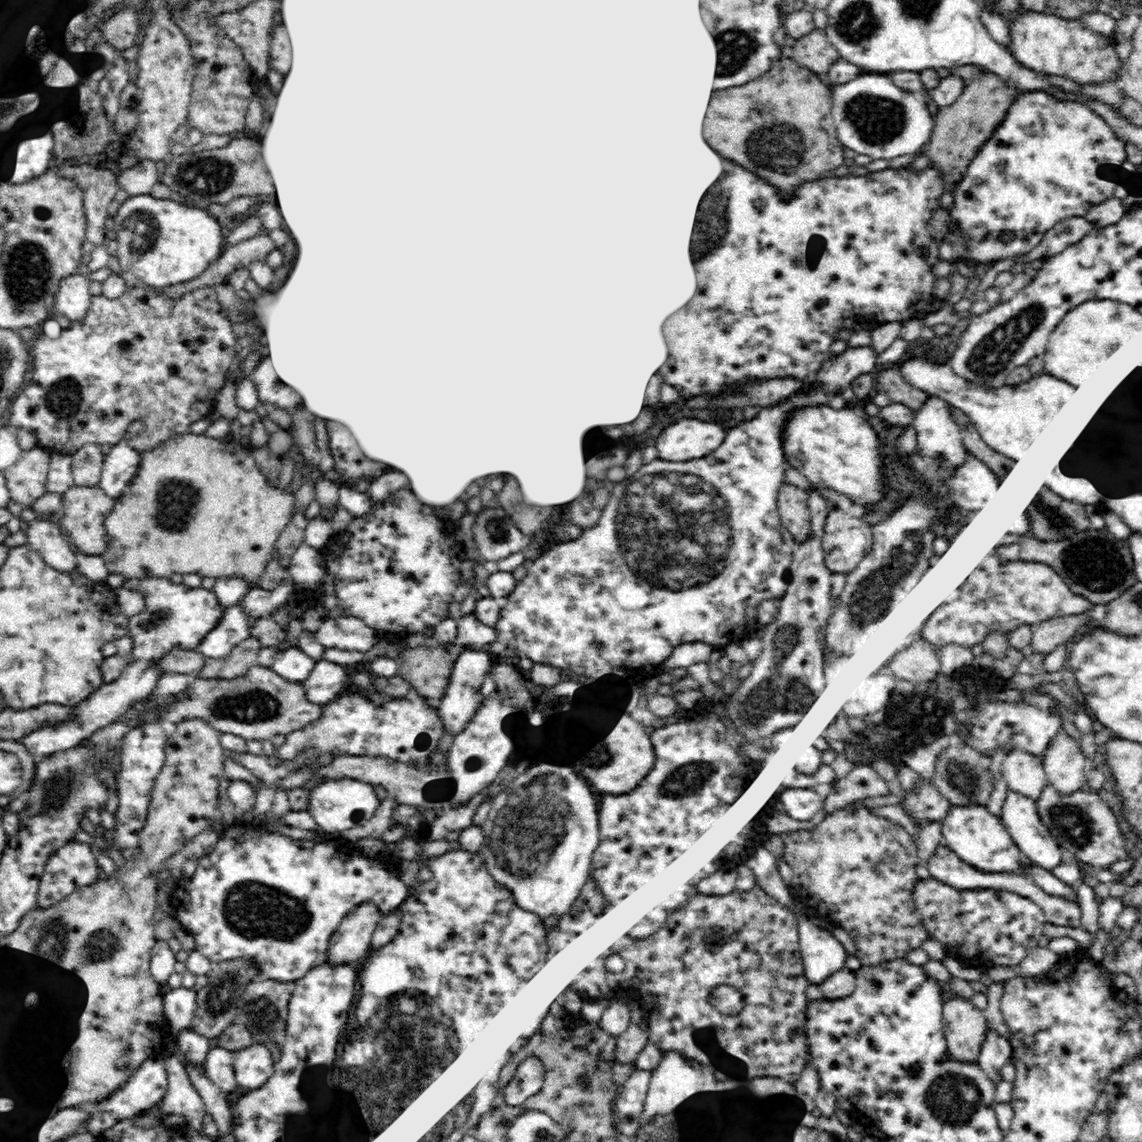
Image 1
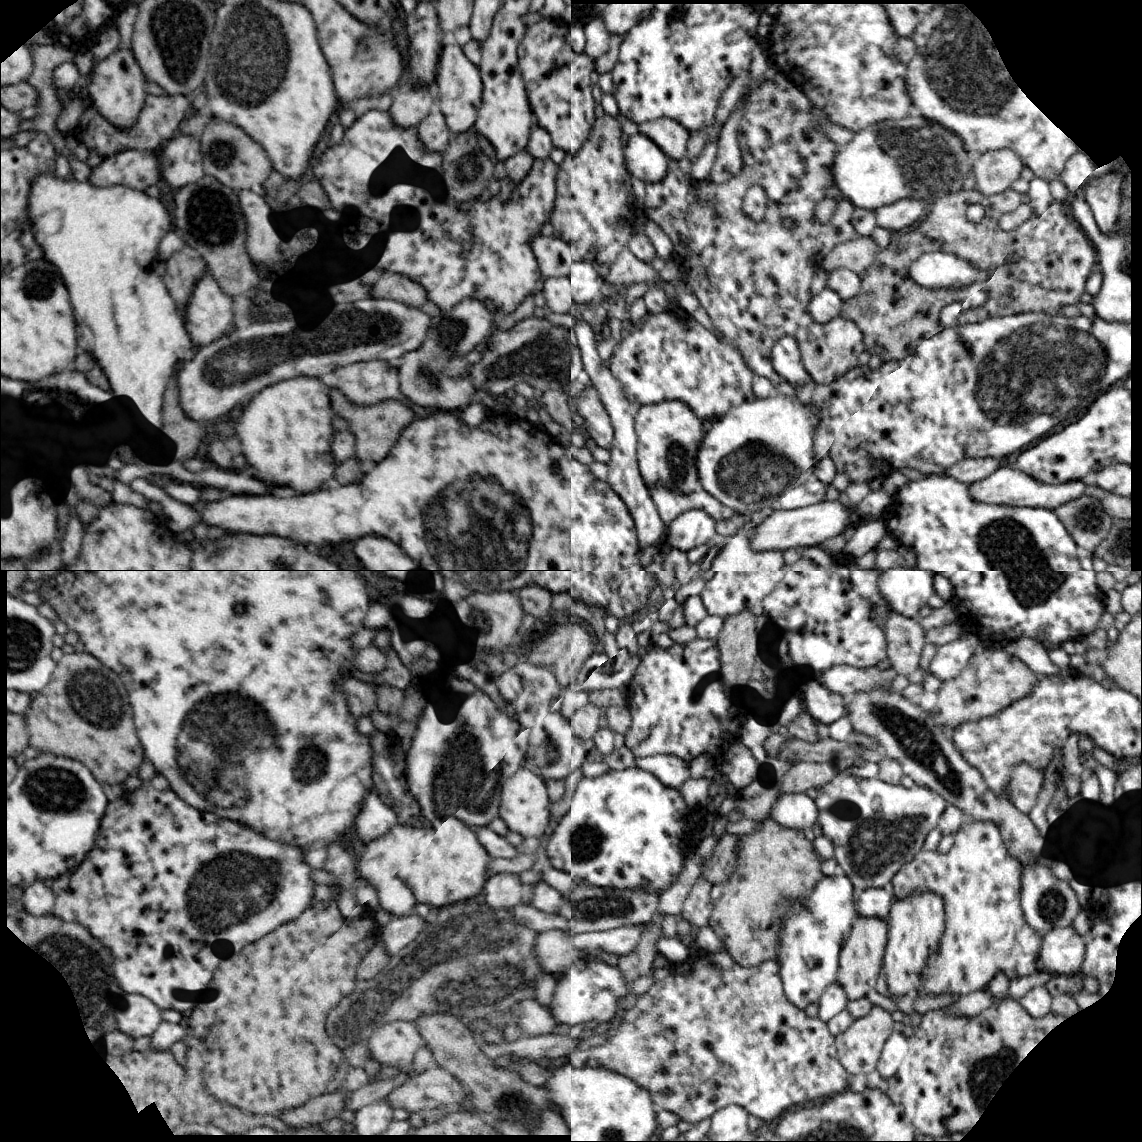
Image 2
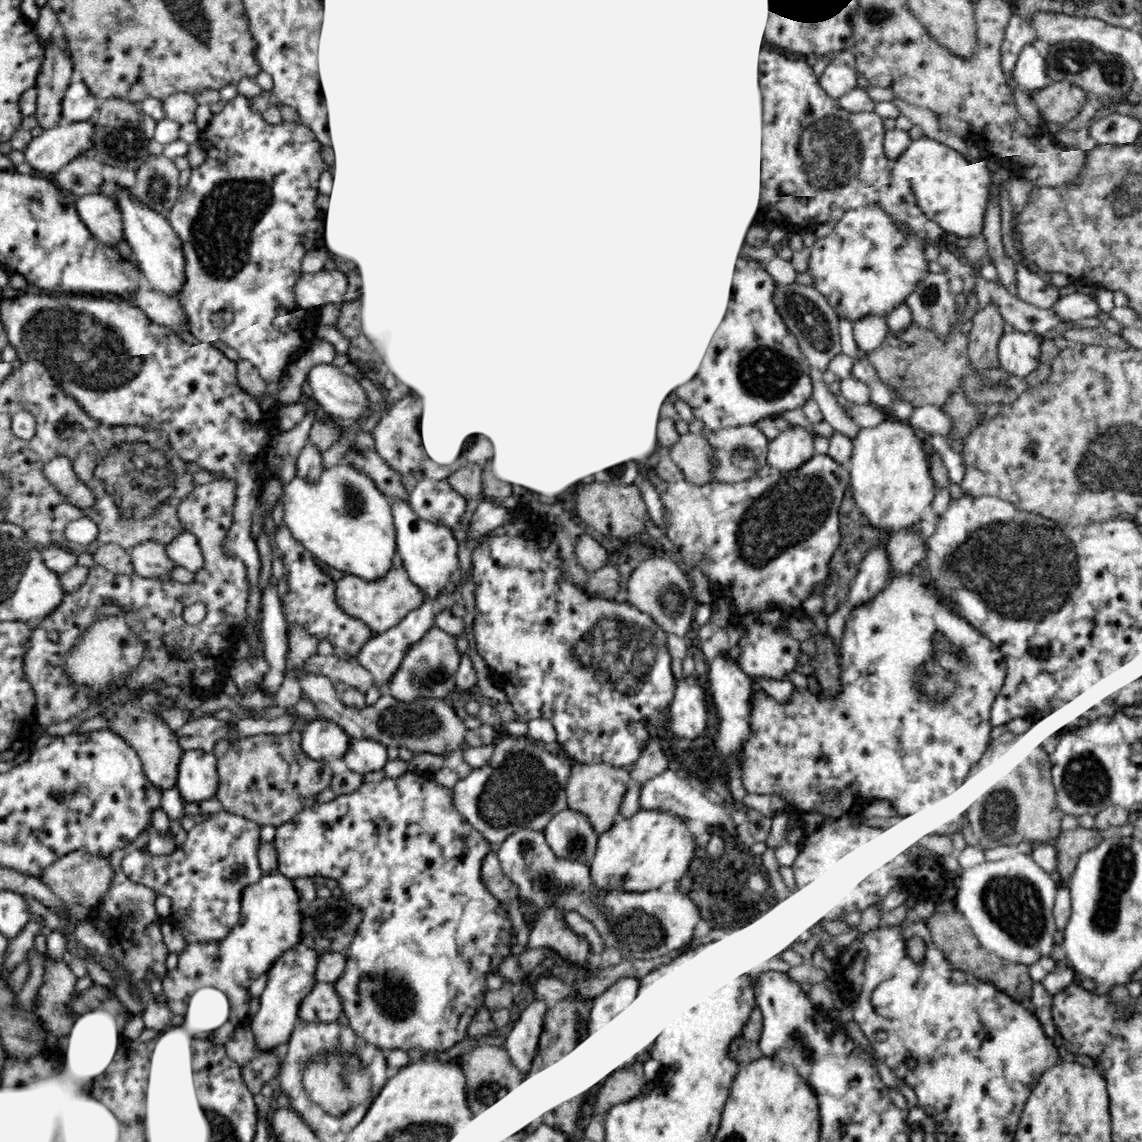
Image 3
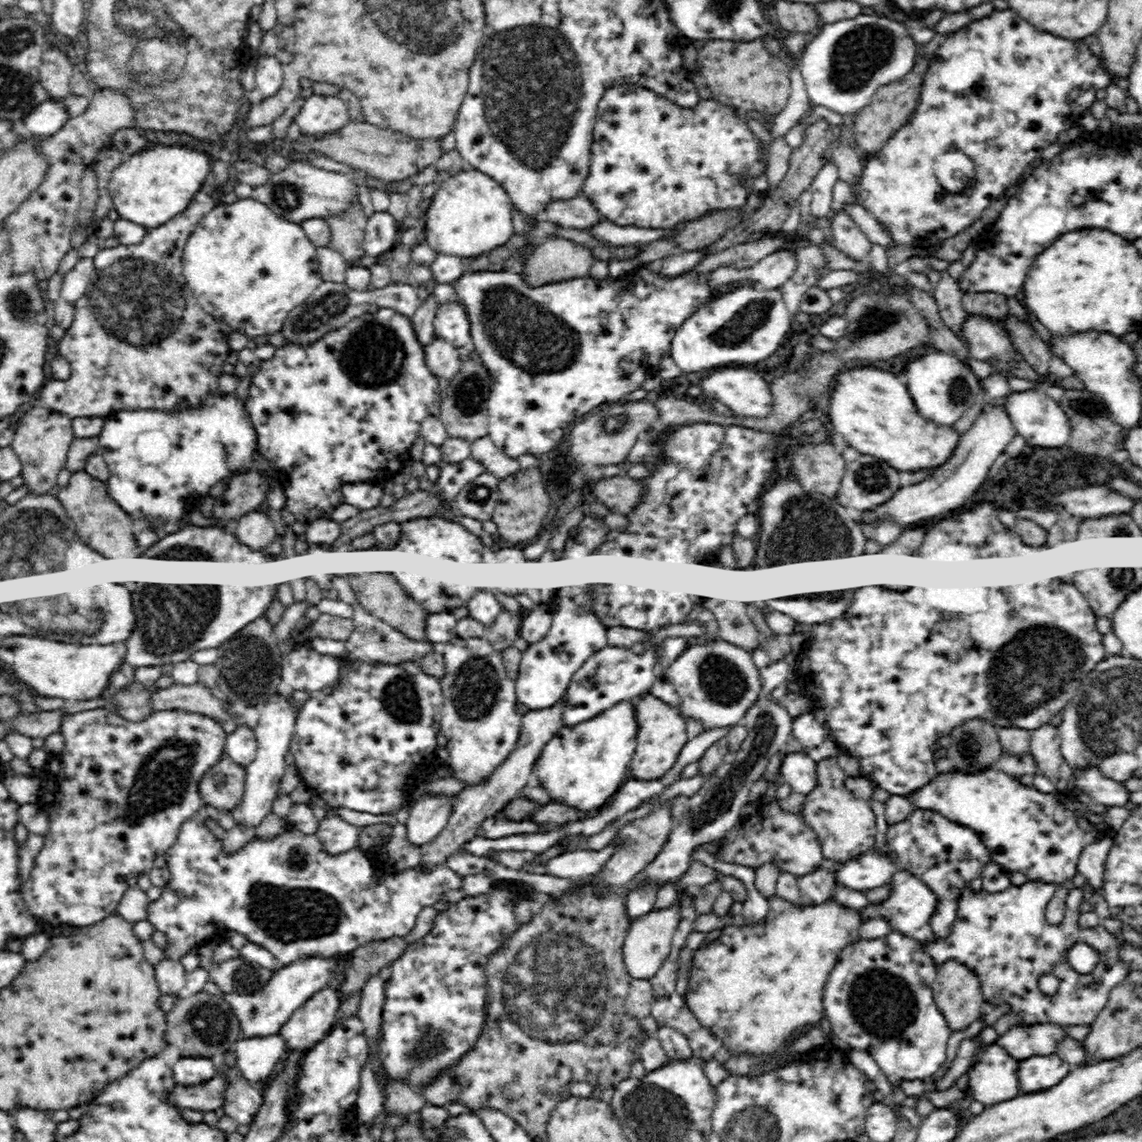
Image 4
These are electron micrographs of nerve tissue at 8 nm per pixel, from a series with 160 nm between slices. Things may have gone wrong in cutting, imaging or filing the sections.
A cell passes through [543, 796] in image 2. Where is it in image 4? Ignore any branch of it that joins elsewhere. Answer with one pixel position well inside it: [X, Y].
[451, 323]

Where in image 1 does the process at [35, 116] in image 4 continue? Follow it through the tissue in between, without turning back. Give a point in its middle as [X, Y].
[28, 155]

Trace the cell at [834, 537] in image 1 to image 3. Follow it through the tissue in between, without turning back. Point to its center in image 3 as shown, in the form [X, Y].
[570, 835]

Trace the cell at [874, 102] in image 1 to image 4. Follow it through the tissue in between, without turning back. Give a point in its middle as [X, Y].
[843, 66]

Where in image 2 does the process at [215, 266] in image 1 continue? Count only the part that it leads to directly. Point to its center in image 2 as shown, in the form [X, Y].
[534, 1019]

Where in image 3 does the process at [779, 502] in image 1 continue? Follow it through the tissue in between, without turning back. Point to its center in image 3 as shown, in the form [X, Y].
[597, 789]

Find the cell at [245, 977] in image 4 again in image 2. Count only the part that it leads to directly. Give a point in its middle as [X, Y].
[1085, 518]

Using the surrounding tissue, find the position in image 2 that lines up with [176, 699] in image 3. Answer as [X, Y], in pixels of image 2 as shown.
[698, 188]

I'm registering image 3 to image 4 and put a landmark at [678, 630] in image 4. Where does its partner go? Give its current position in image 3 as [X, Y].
[474, 647]

